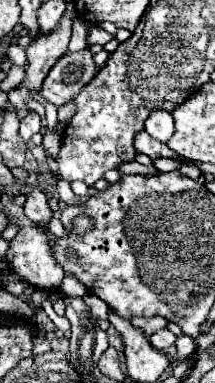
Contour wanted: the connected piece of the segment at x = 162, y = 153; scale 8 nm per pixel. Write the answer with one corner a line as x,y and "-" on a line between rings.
145,130
141,134
137,134
135,146
137,146
137,150
141,154
147,154
151,160
155,160
155,158
177,158
181,162
189,162
189,160
185,160
179,154
175,154
167,144
157,142
155,138
149,138
149,134
145,134

